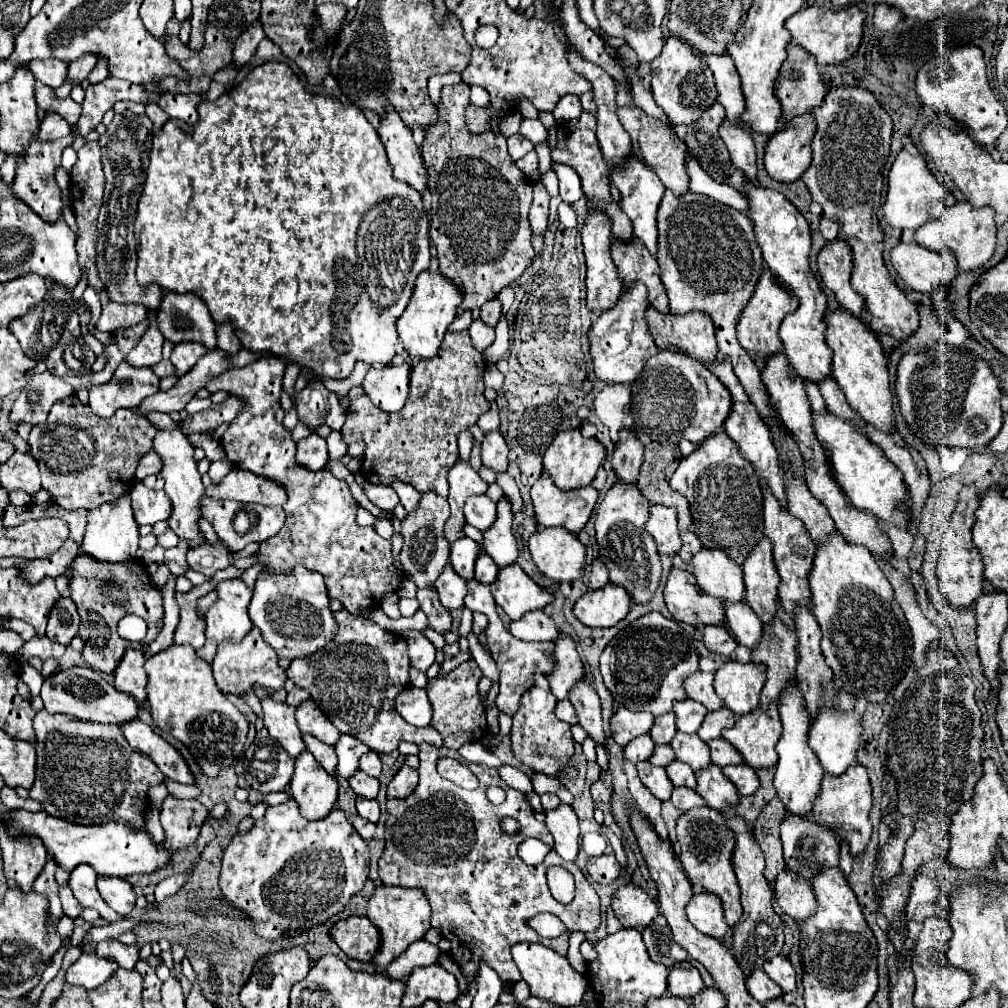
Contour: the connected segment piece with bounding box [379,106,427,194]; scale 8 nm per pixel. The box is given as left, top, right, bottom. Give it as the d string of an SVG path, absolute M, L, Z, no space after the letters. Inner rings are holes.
M387 106L385 118L381 118L379 138L387 150L389 164L393 166L393 178L423 194L427 188L427 170L423 166L421 152L413 142L411 130L401 122L393 106Z

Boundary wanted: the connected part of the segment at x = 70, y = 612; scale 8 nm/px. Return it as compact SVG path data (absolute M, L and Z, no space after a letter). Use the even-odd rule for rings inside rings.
M61 598L49 614L47 638L67 646L77 634L77 630L79 630L79 614L75 610L75 604L69 598Z

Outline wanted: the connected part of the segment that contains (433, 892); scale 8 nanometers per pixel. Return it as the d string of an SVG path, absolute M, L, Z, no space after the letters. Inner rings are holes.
M421 744L419 748L421 766L415 792L405 800L387 800L385 852L379 858L379 878L385 886L421 888L425 892L433 908L433 928L451 942L447 956L465 976L467 990L461 994L467 994L469 986L475 984L481 964L491 966L505 986L513 986L521 980L521 974L511 958L511 946L517 942L539 942L565 956L571 932L591 932L599 926L599 896L583 872L553 850L553 836L545 830L543 822L535 820L525 794L509 788L495 768L471 764L471 772L479 778L479 788L463 790L437 772L437 762L441 758L459 758L455 750L435 748L431 744ZM489 786L501 786L507 792L503 804L489 802L485 796ZM505 816L513 816L521 822L521 830L515 836L501 830L499 820ZM529 836L539 838L551 848L537 866L527 866L517 856L519 844ZM549 866L561 866L573 874L577 892L571 904L561 904L551 896L545 878ZM541 912L551 912L561 918L567 932L553 940L541 938L527 924L529 918Z

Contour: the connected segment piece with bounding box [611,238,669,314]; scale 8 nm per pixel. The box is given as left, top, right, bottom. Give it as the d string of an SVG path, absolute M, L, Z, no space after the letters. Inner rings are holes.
M637 238L625 244L613 242L611 258L625 288L631 288L635 282L643 282L649 290L649 304L659 312L669 312L667 294L659 276L659 264Z

